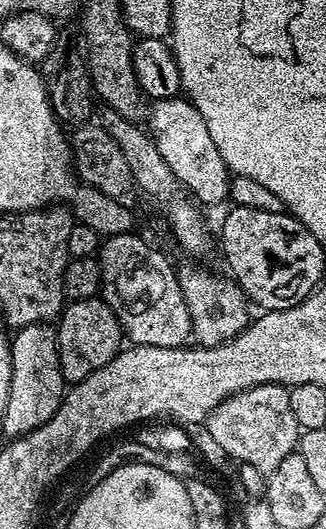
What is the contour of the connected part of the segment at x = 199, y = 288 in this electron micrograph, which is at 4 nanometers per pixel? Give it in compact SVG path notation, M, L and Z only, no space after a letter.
M193 268L190 272L182 271L179 276L183 298L191 314L192 339L207 348L235 338L251 323L250 301L237 281L225 276L220 276L209 268Z

